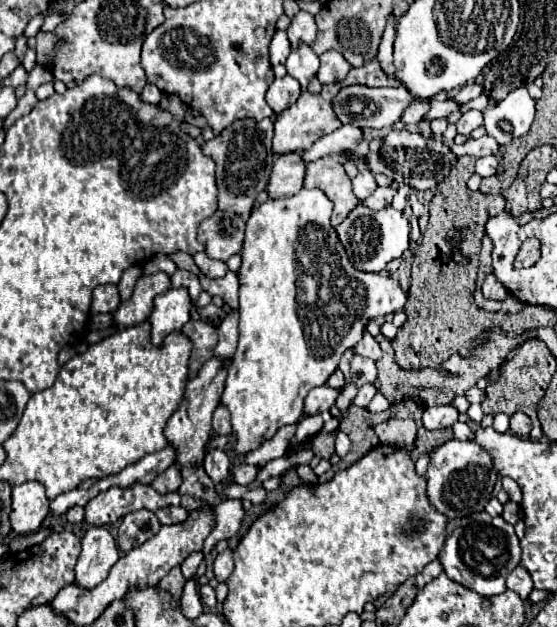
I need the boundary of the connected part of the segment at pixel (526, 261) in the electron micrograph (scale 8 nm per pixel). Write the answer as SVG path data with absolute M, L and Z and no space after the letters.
M527 239L521 247L521 253L517 257L519 267L533 267L539 261L539 241L537 239Z

